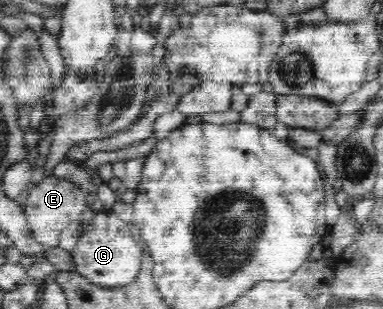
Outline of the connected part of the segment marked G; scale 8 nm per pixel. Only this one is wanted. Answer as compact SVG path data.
M109 211L97 212L92 221L84 223L84 231L72 250L76 270L103 286L123 286L135 278L141 266L141 248L131 237L130 225Z

